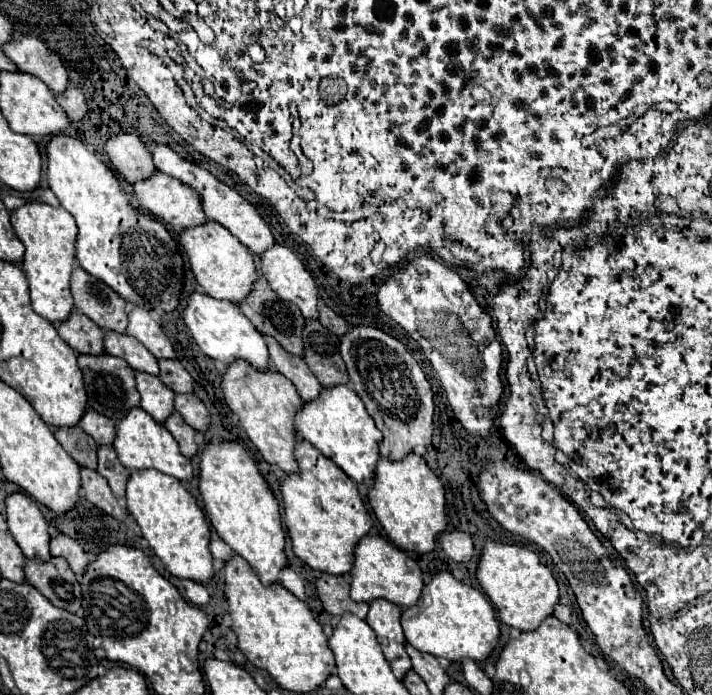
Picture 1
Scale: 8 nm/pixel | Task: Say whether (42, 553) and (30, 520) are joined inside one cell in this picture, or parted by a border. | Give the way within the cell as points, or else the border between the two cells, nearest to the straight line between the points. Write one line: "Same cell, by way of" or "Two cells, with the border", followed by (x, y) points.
Same cell, by way of (30, 535)

